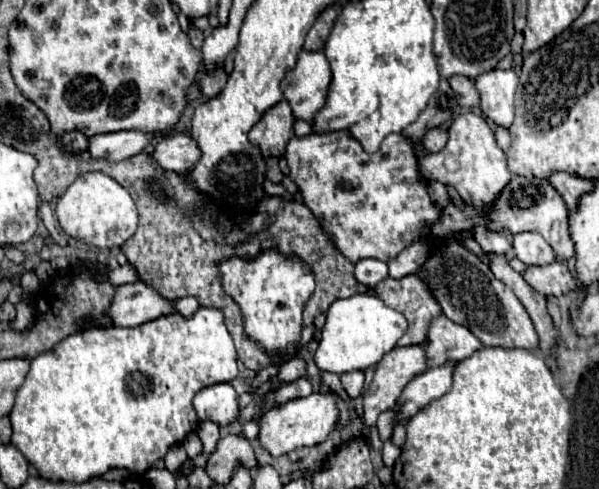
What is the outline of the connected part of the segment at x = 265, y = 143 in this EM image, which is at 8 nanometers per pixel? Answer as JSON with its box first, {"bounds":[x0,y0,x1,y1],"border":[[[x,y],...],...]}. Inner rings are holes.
{"bounds":[249,99,295,157],"border":[[[283,99],[261,117],[261,121],[249,133],[249,137],[253,143],[257,143],[257,147],[261,147],[261,153],[265,157],[269,155],[283,157],[285,143],[293,135],[293,125],[295,125],[295,117],[291,105],[287,99]]]}

